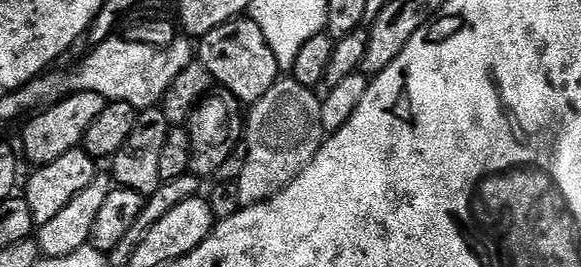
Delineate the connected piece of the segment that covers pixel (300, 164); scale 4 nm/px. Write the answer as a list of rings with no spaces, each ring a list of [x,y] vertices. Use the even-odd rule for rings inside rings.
[[[281,77],[274,87],[267,89],[258,103],[248,108],[243,123],[243,145],[247,149],[247,161],[243,165],[243,173],[235,180],[242,207],[253,207],[256,203],[266,203],[268,199],[273,199],[287,185],[291,185],[291,181],[295,181],[295,177],[299,177],[299,173],[311,165],[315,153],[319,153],[327,132],[323,129],[321,99],[317,94],[314,88],[299,85],[291,77]]]

